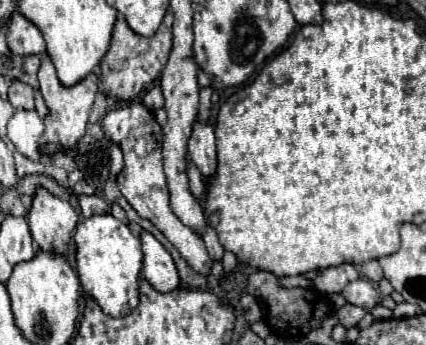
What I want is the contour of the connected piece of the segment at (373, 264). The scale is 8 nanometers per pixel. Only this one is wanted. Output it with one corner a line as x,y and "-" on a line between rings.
368,261
368,263
364,263
364,265
360,267
360,273
362,273
366,279
376,281
376,283
384,277
382,267
380,267
380,263
378,263
378,261

